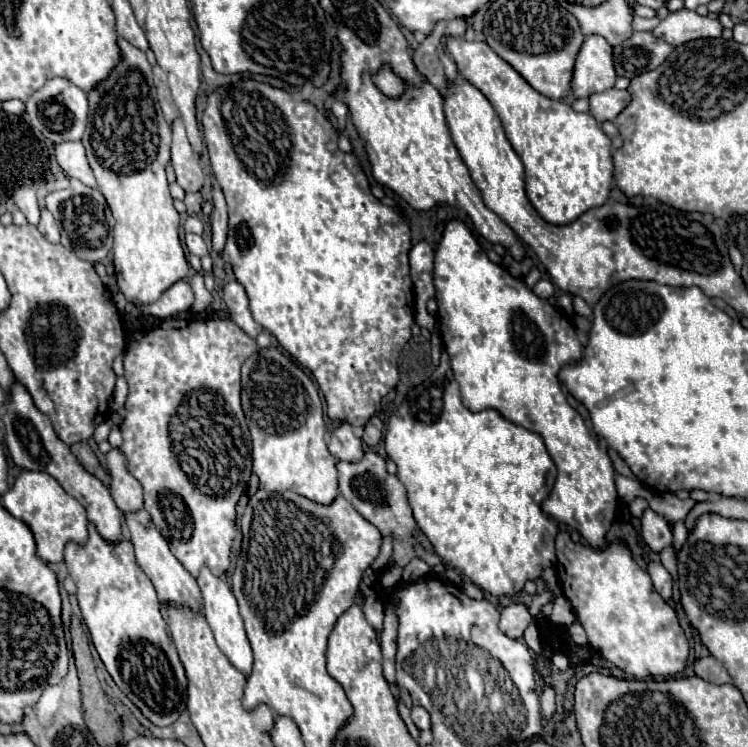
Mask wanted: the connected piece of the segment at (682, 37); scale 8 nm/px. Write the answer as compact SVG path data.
M675 11L669 13L655 29L653 35L665 39L673 47L679 47L693 39L705 39L705 37L721 37L723 25L717 18L701 17L695 11Z

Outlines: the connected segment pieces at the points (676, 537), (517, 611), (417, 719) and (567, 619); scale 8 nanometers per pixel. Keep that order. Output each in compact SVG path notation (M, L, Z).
M679 521L676 524L674 524L672 533L675 553L678 553L679 549L681 549L681 547L684 545L688 537L688 531L685 527L684 521Z
M509 603L507 607L501 609L499 617L499 629L511 637L511 639L521 639L523 631L529 627L531 615L529 609L523 603Z
M415 705L415 707L411 709L411 717L413 717L413 723L415 723L419 729L429 729L429 713L427 713L423 707Z
M563 595L553 601L553 611L551 611L549 619L551 619L551 623L563 625L563 627L569 627L569 625L573 623L575 613L573 613L573 609L571 609L571 603L569 603Z

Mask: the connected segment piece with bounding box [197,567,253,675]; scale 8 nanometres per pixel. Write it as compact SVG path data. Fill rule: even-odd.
M203 567L203 571L199 573L197 577L197 585L201 589L201 595L203 595L203 613L205 613L205 619L213 631L213 637L219 645L219 649L227 655L227 659L243 673L243 675L249 675L251 671L251 663L253 663L253 651L251 651L251 645L247 643L247 635L245 635L245 627L243 627L243 619L239 615L239 607L237 607L237 599L231 591L231 587L217 575L213 575L209 571L209 567Z

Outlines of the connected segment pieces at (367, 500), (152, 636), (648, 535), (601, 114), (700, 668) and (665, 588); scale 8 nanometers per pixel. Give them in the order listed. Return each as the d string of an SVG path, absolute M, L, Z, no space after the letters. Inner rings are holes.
M365 451L363 459L359 459L359 463L343 463L337 461L337 471L339 471L339 491L341 495L369 521L373 523L383 535L393 535L393 557L391 557L391 565L401 565L405 567L413 557L421 557L429 567L435 567L441 563L441 559L435 553L427 553L421 547L415 545L413 541L413 529L417 525L413 525L413 513L409 509L407 503L407 495L405 495L405 487L401 485L401 481L393 475L387 473L387 463L381 455L377 455L375 451Z
M89 523L89 539L85 545L77 543L67 543L65 545L65 563L67 569L77 585L77 599L81 607L83 621L91 633L91 641L105 663L105 669L117 683L117 687L141 709L141 713L155 725L167 727L177 721L177 717L185 711L187 703L187 679L185 679L185 669L179 661L179 655L175 651L175 645L169 637L167 623L163 621L159 613L159 599L157 593L147 579L147 575L139 569L135 555L133 555L133 545L127 539L119 539L115 543L107 543L95 531L95 525Z
M645 509L643 517L641 517L641 537L651 547L651 551L659 553L671 541L667 521L653 509Z
M615 87L589 97L591 115L597 119L597 123L613 121L629 103L631 103L629 91L619 91Z
M703 657L703 659L697 659L695 663L693 663L693 669L695 669L695 673L701 677L701 679L705 679L705 681L709 681L709 683L717 683L717 685L721 685L721 683L729 683L731 681L731 677L729 677L729 673L725 671L725 667L715 659L715 657Z
M649 561L647 563L647 573L653 579L655 589L659 591L659 595L669 601L671 599L671 587L673 587L673 577L669 575L669 571L661 565L661 561Z

